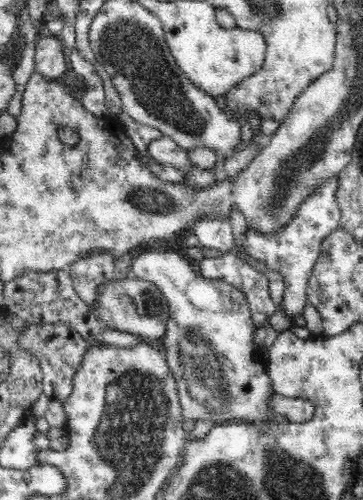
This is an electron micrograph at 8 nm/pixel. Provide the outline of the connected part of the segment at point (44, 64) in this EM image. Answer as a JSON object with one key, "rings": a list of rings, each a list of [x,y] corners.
{"rings":[[[41,33],[36,40],[34,61],[35,70],[47,81],[60,82],[70,72],[69,60],[64,53],[63,44],[56,35]]]}

